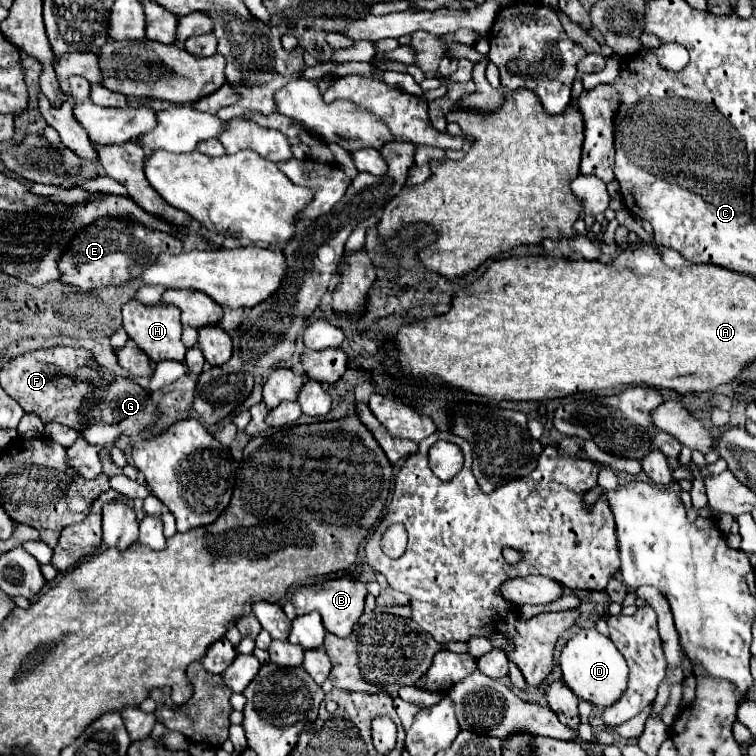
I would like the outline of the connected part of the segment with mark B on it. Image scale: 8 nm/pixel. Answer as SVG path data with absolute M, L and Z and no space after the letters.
M342 576L342 578L334 578L322 586L308 586L308 588L300 588L296 590L296 594L292 596L292 604L296 606L298 614L308 614L312 610L320 612L324 628L340 638L348 636L354 628L354 624L358 622L358 618L362 616L364 610L364 598L366 598L368 590L366 584L362 584L360 580Z

